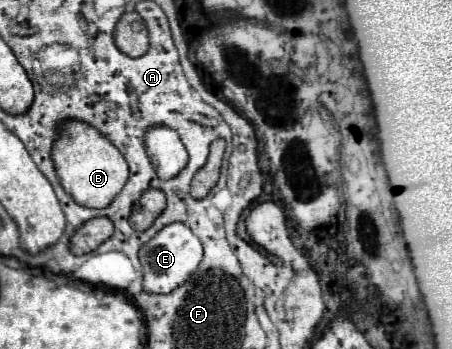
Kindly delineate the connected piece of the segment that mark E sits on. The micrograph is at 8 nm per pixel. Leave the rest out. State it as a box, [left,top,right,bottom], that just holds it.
[139,221,203,293]

